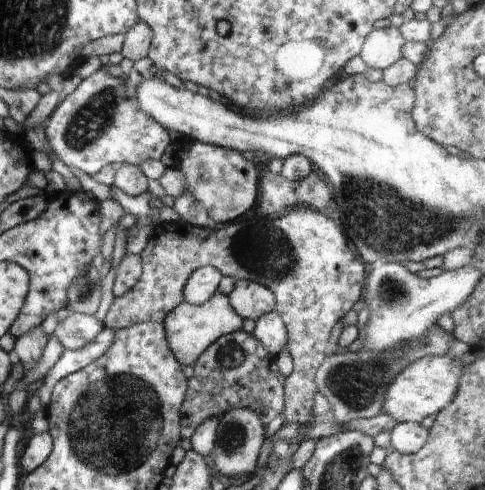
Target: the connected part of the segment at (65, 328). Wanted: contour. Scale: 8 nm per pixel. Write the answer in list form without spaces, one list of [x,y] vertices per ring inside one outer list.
[[[70,313],[68,317],[58,321],[51,335],[58,339],[64,349],[84,348],[84,344],[90,344],[94,340],[94,336],[100,334],[100,330],[105,328],[103,320],[98,320],[94,315]]]

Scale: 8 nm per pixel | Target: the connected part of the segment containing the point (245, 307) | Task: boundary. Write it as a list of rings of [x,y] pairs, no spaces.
[[[236,280],[235,288],[227,298],[232,309],[242,319],[258,321],[262,316],[275,311],[274,294],[250,280]]]

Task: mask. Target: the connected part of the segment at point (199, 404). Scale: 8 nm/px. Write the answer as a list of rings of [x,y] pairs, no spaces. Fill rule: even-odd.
[[[243,330],[223,335],[194,362],[194,374],[187,379],[187,390],[184,402],[180,408],[180,427],[181,438],[190,439],[196,428],[210,418],[220,418],[232,408],[248,408],[259,415],[262,425],[267,425],[274,419],[282,415],[284,410],[284,380],[276,364],[276,356],[268,353],[262,344],[251,334]]]

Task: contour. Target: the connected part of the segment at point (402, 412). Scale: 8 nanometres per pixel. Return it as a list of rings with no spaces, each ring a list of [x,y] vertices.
[[[448,355],[424,356],[396,374],[394,382],[388,386],[384,396],[382,410],[392,416],[396,422],[414,422],[419,424],[424,418],[436,417],[436,414],[448,406],[458,390],[460,370],[464,364],[458,358],[452,359]]]

